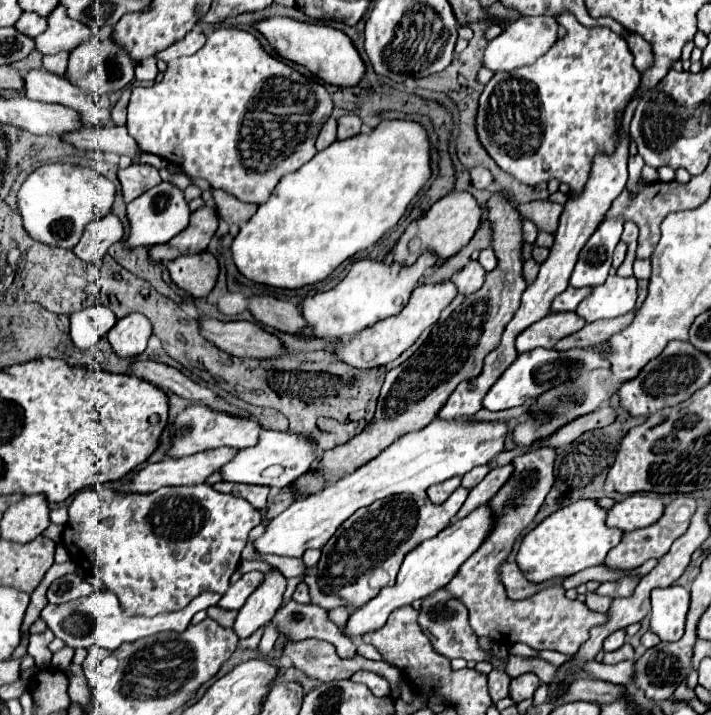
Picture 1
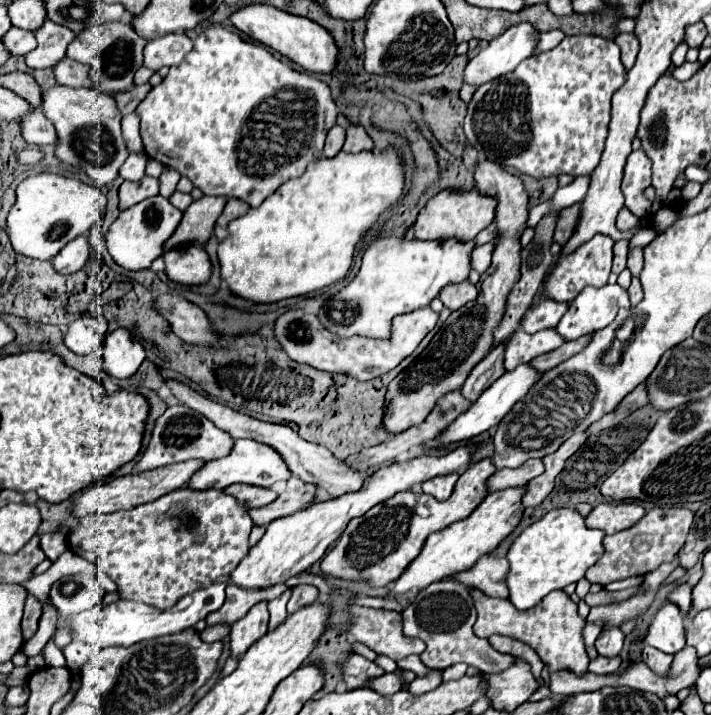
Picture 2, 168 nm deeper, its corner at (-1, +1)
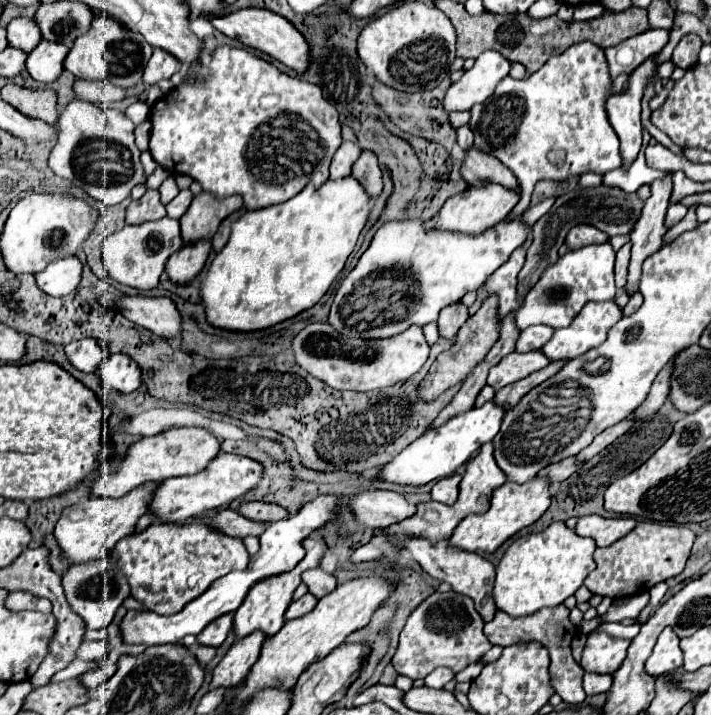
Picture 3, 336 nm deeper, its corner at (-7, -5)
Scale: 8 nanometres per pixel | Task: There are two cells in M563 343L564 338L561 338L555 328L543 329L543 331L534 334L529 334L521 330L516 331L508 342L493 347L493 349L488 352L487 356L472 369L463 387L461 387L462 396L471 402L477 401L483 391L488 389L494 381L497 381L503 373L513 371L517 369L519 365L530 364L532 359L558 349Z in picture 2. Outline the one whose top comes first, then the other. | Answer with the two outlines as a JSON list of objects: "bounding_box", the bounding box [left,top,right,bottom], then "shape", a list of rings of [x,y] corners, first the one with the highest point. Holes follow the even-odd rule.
[{"bounding_box":[503,328,564,372],"shape":[[[555,328],[529,334],[516,331],[508,342],[505,342],[503,353],[503,367],[505,372],[513,371],[522,364],[530,364],[532,359],[550,353],[563,345],[564,338]]]},{"bounding_box":[461,344,505,401],"shape":[[[505,344],[493,347],[487,356],[468,374],[463,387],[461,387],[462,396],[466,400],[477,401],[483,391],[488,389],[494,381],[497,381],[505,373],[503,367],[504,347]]]}]

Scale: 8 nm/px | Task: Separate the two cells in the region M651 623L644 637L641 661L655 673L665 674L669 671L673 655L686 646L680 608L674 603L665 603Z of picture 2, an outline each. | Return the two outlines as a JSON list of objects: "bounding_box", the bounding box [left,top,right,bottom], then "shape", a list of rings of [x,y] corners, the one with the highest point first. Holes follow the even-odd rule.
[{"bounding_box":[644,603,685,656],"shape":[[[665,603],[651,623],[644,637],[644,645],[672,656],[684,649],[685,625],[678,606],[674,603]]]},{"bounding_box":[641,645,672,674],"shape":[[[648,645],[643,646],[641,661],[655,673],[665,674],[668,672],[672,660],[672,655],[661,653]]]}]

